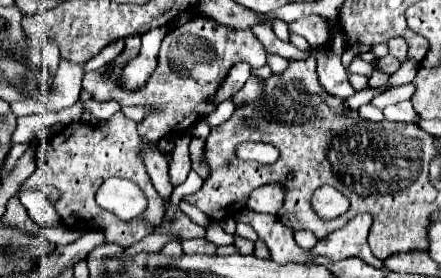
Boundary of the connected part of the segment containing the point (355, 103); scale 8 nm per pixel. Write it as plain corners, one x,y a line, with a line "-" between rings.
371,89
371,91
357,91
353,97
343,99
343,103
345,103
345,107
349,107
349,109
359,109
363,103
369,103
377,93
381,93
381,91
377,91
377,89

